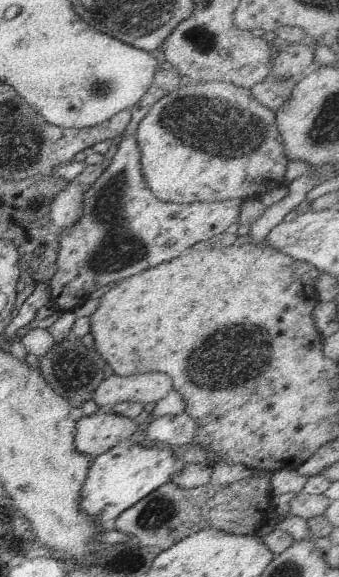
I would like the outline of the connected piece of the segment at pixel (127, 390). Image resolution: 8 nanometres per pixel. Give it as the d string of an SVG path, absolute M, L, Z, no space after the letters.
M160 372L134 376L114 374L98 384L94 392L94 401L102 409L110 409L126 401L145 405L168 396L170 388L172 388L170 376Z

